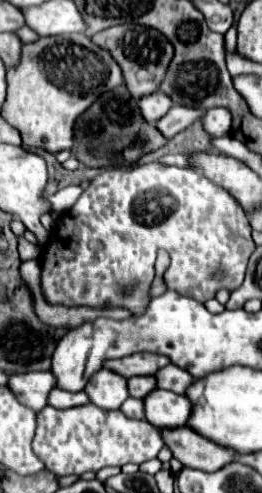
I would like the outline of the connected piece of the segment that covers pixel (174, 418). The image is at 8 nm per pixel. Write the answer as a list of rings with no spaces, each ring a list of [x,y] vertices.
[[[151,390],[143,398],[145,420],[157,428],[177,428],[185,426],[191,414],[191,404],[185,396],[167,390]]]

